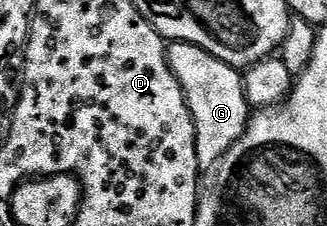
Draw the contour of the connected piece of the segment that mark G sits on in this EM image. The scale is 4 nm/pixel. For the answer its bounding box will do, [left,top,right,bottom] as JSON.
[168,42,252,169]

